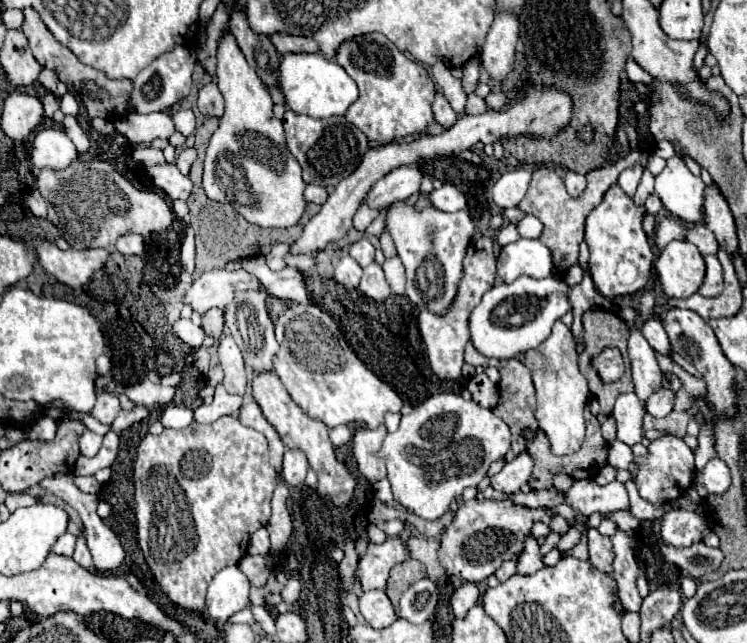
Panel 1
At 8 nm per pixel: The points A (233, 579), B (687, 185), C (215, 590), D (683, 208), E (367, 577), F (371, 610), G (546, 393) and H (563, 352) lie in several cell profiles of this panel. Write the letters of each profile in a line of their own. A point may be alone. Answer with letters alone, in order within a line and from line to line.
A C
B D
E
F
G H

